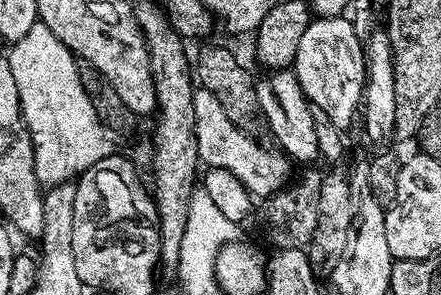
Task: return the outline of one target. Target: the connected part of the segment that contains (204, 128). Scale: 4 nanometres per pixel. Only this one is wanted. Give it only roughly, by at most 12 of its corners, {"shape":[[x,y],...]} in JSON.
{"shape":[[195,93],[195,136],[208,168],[233,173],[252,197],[292,178],[292,160],[262,147],[221,101]]}

